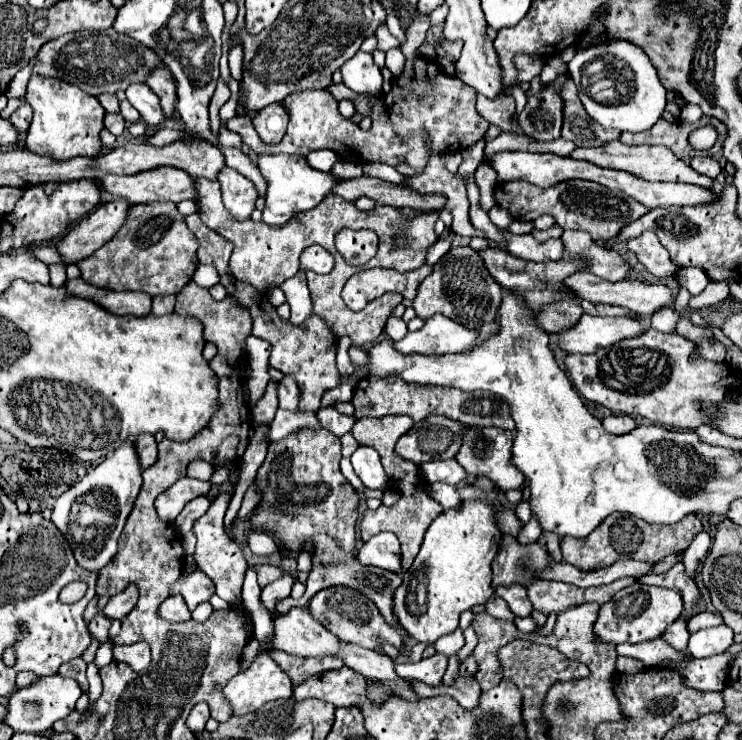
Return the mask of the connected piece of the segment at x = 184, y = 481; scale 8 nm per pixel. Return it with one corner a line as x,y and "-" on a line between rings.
180,478
176,484
172,484
164,494
156,498
156,512
160,520
174,522
174,518
180,514
180,510
194,498
206,496
210,492
210,482
196,480
196,478

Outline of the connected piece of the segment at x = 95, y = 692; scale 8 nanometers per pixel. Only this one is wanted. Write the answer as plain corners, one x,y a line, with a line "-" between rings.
94,662
87,664
86,677
89,683
89,709
92,703
95,702
102,693
102,681
99,675
99,668

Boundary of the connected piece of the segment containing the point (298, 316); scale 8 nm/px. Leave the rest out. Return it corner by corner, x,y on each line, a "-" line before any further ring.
304,272
292,276
292,278
286,280
280,288
284,290
286,302
290,304
290,310
292,310
290,322
292,322
294,326
302,324
302,322
312,314
312,302
310,302
310,296
308,296

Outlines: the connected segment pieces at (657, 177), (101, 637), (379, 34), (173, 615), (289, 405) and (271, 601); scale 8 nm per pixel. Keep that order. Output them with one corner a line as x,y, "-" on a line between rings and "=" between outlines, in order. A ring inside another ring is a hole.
614,140
612,144
606,144
604,148
576,148
570,152
570,158
574,160
586,160
600,168
612,168
612,170
624,170
628,174
634,174
648,182
686,182
696,184
702,188
712,188
714,180
708,180
708,176
700,176
696,170
692,170
686,162
676,158
666,146
626,146
620,140
=
98,612
98,614
96,614
92,620
90,620
88,628
90,628
90,636
94,636
94,638
96,638
96,640
102,644
102,642
106,642
106,640
108,640
110,620
=
380,24
380,26
376,28
374,36
376,36
376,40
378,40
378,48
380,48
382,52
386,52
386,50
390,50
390,48
400,48
400,40
394,38
394,36
386,30
384,24
=
172,596
166,598
160,606
160,618
168,620
168,622
186,622
190,620
190,610
184,608
184,600
180,600
180,596
=
284,376
276,382
278,382
278,406
296,412
300,400
300,390
296,388
296,382
290,376
=
286,574
286,576
278,578
276,582
268,584
266,588
262,588
262,604
272,610
276,602
280,602
282,598
288,598
290,596
292,584
294,584
294,578
290,574

